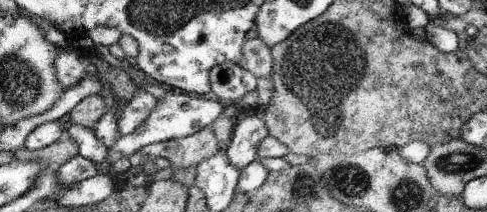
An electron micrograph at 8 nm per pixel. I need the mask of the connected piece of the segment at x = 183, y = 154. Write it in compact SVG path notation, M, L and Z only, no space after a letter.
M207 127L189 137L150 144L141 151L135 152L129 159L131 166L139 167L142 153L151 158L168 159L171 166L176 169L188 169L188 167L196 168L200 161L210 159L221 148L224 147L219 144L214 131Z

